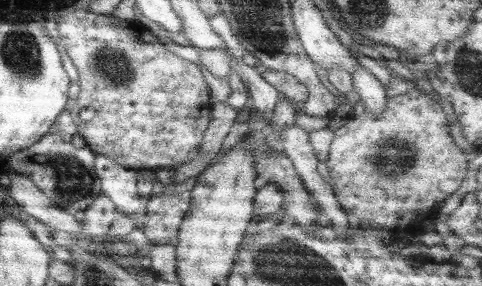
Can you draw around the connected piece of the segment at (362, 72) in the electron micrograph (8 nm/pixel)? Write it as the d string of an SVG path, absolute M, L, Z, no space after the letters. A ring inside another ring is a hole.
M361 63L353 70L353 92L359 97L365 111L381 113L386 104L386 88L380 80L370 71L366 70Z

